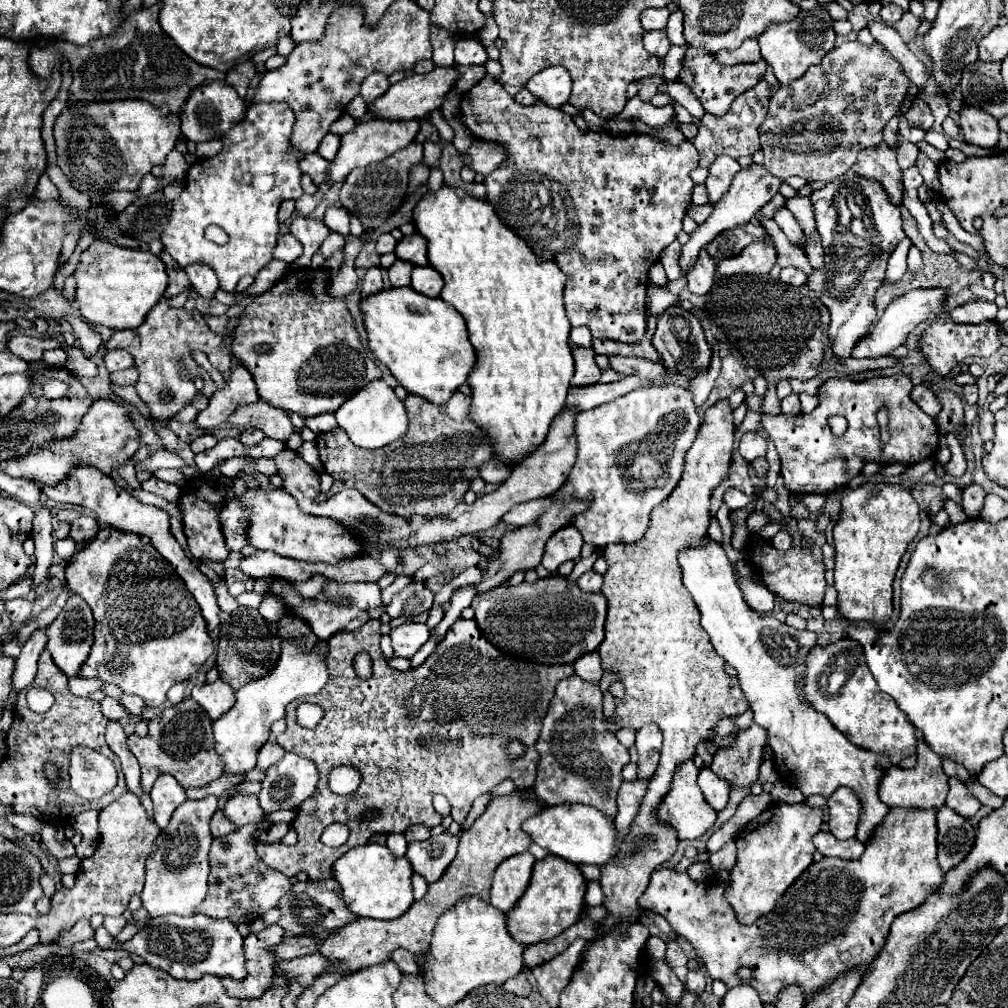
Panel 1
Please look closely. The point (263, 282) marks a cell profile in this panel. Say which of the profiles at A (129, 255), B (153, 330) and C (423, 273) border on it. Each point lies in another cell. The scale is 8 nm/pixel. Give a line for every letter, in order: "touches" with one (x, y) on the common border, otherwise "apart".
A: apart
B: apart
C: apart

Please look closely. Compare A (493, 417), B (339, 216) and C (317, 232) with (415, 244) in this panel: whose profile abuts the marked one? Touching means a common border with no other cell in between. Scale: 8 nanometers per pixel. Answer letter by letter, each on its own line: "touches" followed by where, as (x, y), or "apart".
A: touches (426, 245)
B: apart
C: apart

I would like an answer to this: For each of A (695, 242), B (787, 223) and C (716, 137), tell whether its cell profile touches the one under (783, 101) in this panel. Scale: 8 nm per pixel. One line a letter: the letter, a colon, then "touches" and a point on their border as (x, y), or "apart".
A: touches (772, 174)
B: apart
C: touches (763, 121)

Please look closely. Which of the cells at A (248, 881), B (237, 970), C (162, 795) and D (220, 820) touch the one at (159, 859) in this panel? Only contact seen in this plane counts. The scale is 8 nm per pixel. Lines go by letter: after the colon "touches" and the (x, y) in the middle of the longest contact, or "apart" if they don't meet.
A: touches (207, 877)
B: touches (170, 914)
C: touches (173, 813)
D: touches (210, 822)

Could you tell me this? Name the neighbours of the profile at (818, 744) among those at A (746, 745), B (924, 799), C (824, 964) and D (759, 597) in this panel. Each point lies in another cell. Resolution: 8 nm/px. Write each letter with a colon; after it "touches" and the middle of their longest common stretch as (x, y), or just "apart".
A: touches (763, 728)
B: touches (878, 786)
C: touches (878, 826)
D: touches (745, 601)

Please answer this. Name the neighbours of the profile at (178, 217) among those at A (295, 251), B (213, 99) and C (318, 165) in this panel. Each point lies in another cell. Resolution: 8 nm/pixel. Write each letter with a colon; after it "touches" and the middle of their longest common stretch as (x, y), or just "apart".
A: touches (273, 247)
B: touches (237, 123)
C: touches (299, 165)

